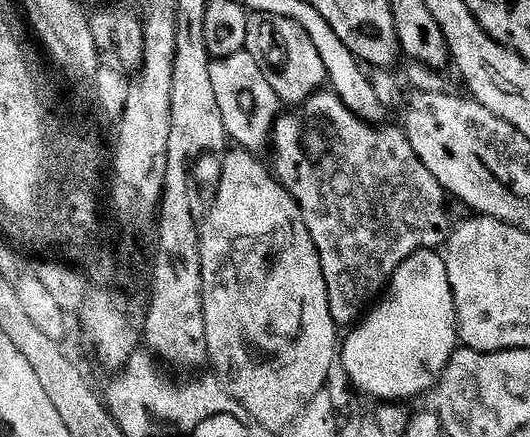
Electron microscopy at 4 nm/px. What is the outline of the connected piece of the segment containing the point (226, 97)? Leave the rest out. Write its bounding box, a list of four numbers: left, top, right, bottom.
[209,49,280,144]

